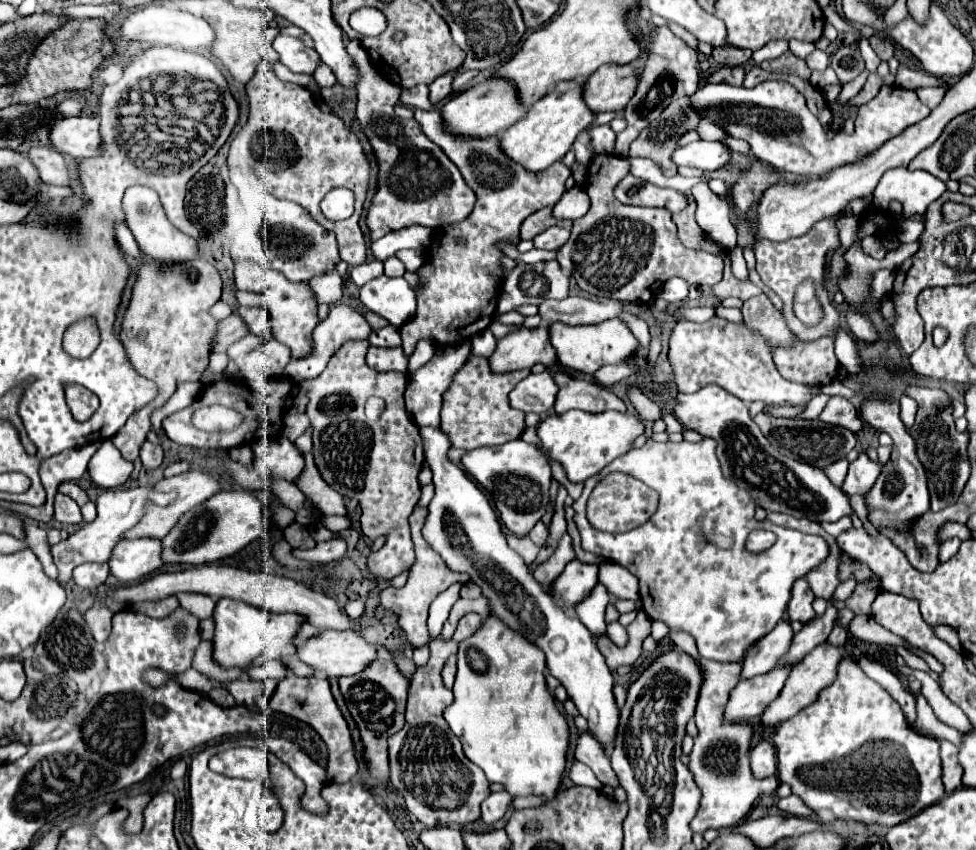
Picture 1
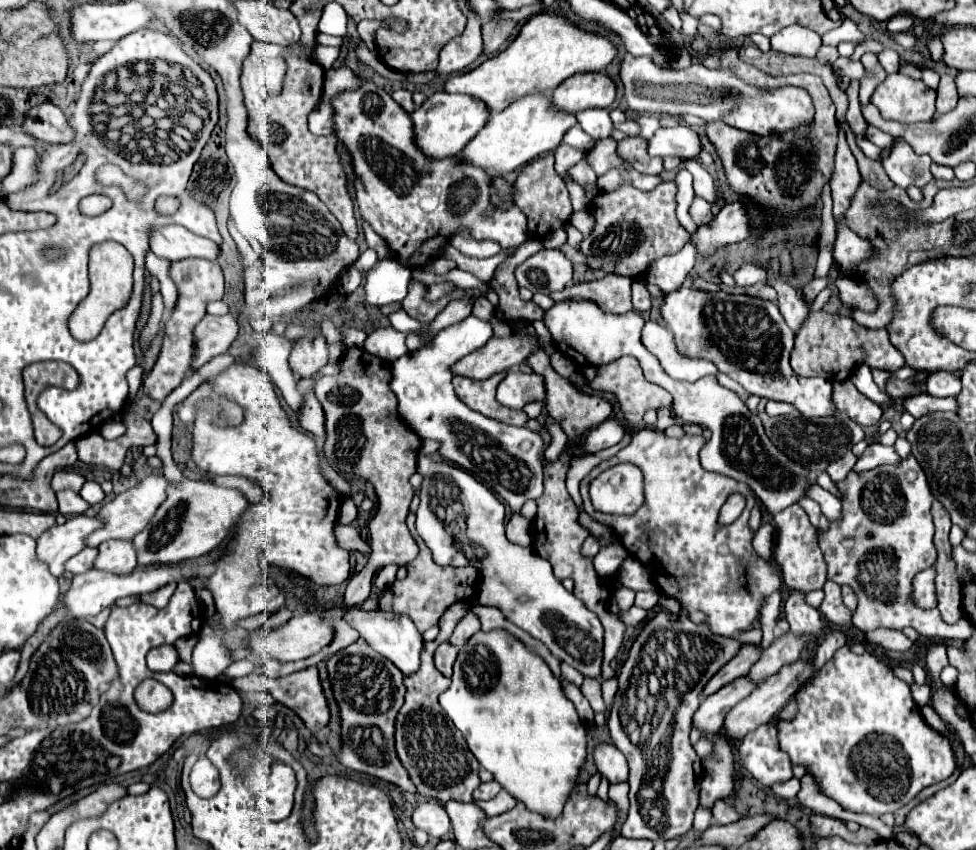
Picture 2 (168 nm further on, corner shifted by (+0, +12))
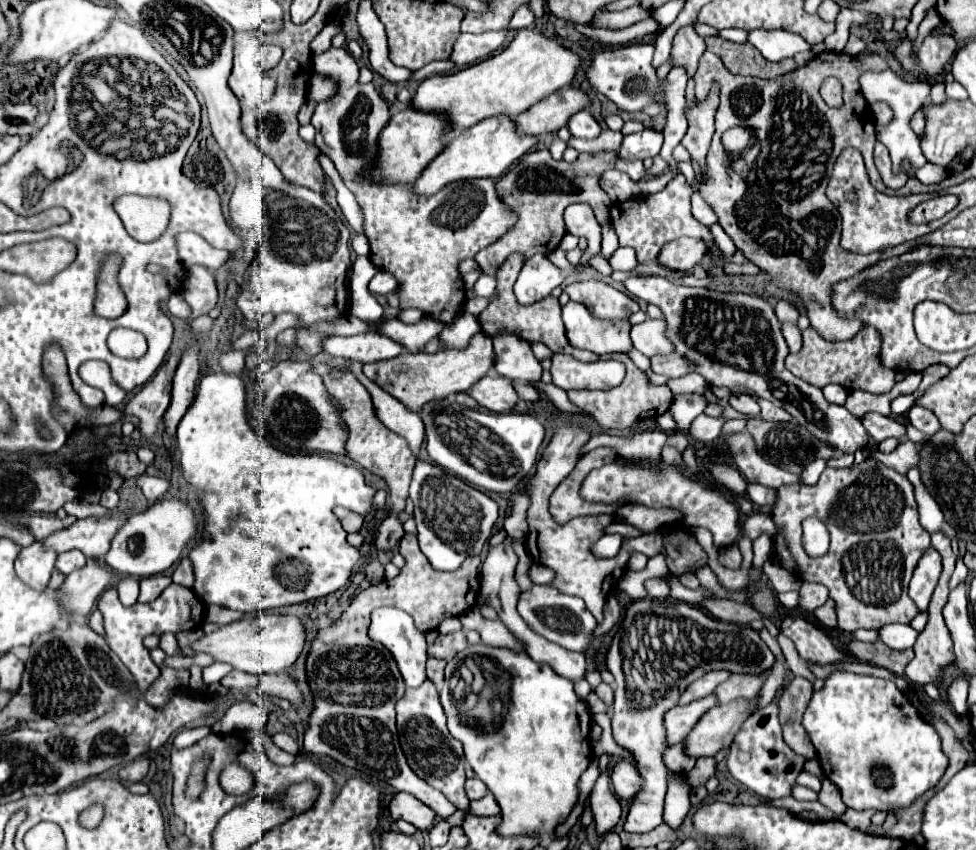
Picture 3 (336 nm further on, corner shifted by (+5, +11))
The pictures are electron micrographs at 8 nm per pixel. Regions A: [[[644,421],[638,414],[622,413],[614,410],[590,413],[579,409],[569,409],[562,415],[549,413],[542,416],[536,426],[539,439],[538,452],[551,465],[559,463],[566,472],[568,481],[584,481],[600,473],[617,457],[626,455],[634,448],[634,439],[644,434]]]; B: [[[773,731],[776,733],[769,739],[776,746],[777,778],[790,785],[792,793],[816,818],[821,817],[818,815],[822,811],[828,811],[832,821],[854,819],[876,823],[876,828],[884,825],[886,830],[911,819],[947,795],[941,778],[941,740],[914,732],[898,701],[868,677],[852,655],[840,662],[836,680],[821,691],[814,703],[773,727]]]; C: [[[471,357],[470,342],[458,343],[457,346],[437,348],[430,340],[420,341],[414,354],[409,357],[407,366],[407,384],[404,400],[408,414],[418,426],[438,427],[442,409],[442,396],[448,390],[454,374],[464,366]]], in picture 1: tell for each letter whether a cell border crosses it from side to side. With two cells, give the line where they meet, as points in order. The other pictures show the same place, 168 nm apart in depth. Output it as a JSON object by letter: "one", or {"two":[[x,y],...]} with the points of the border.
{"A":"one","B":"one","C":{"two":[[437,348],[428,362],[407,374]]}}

